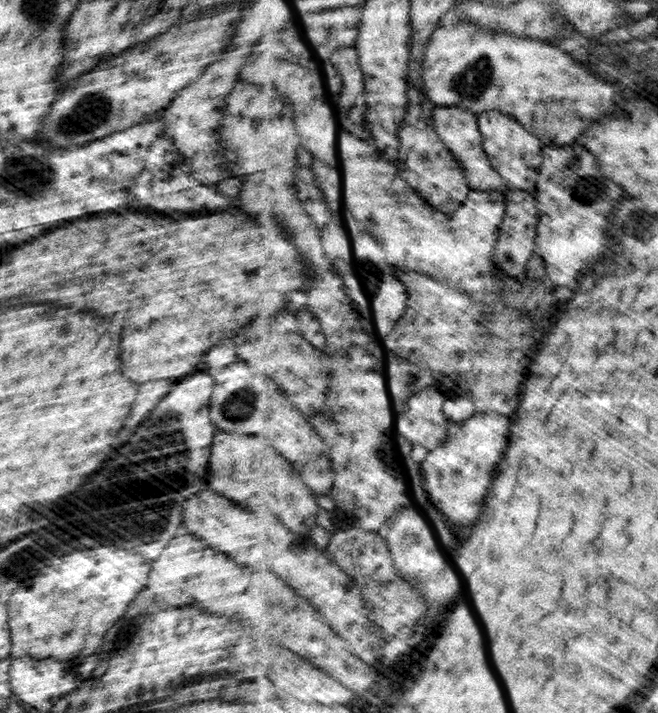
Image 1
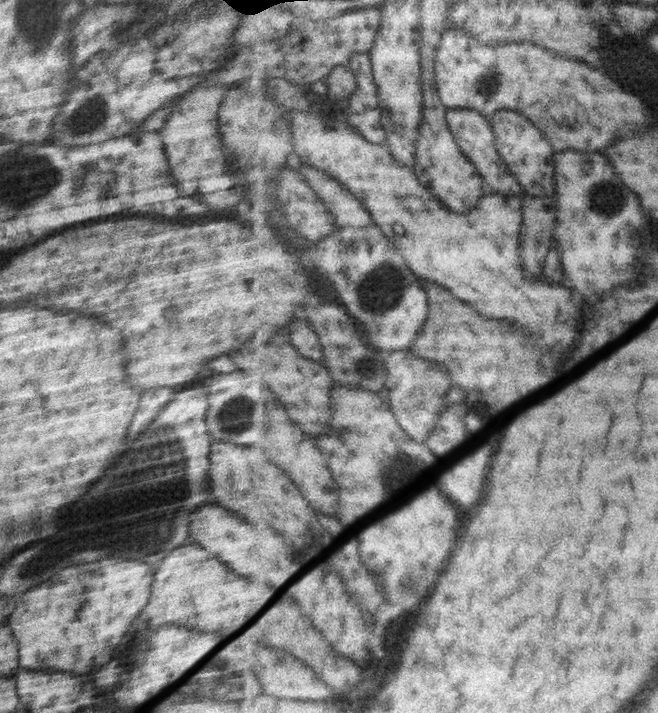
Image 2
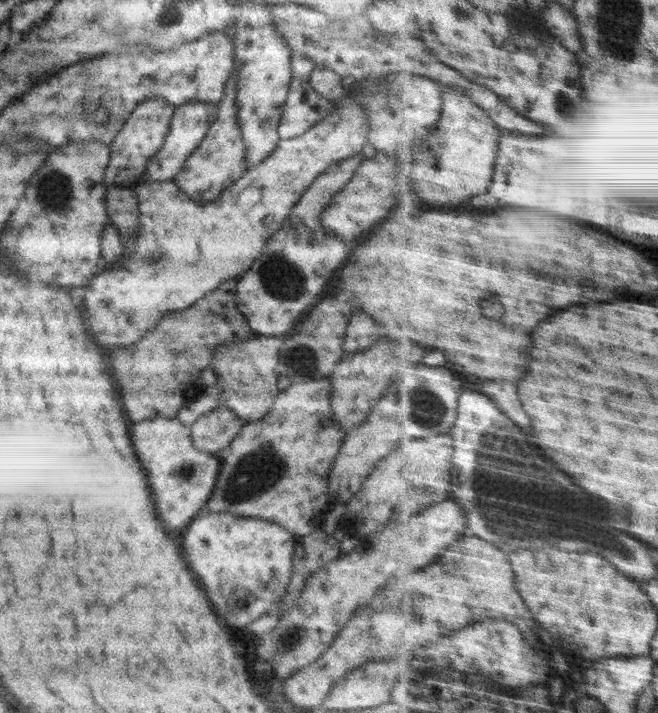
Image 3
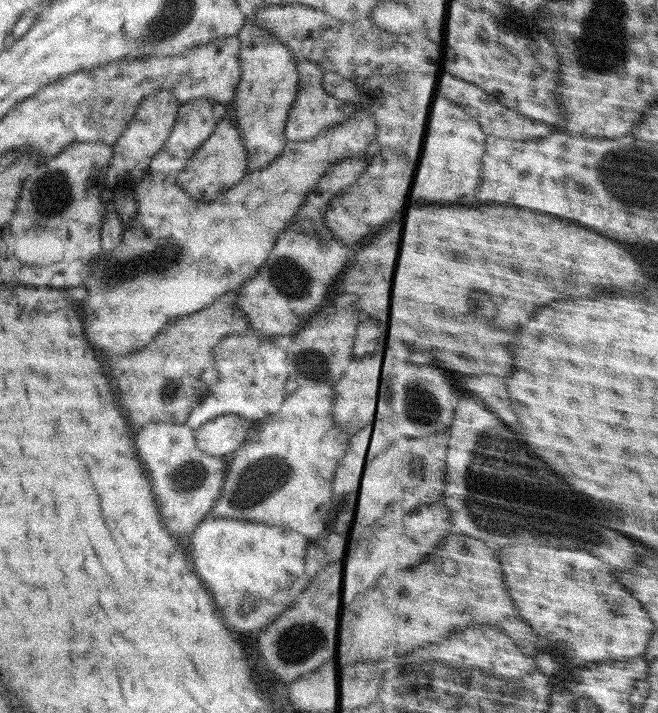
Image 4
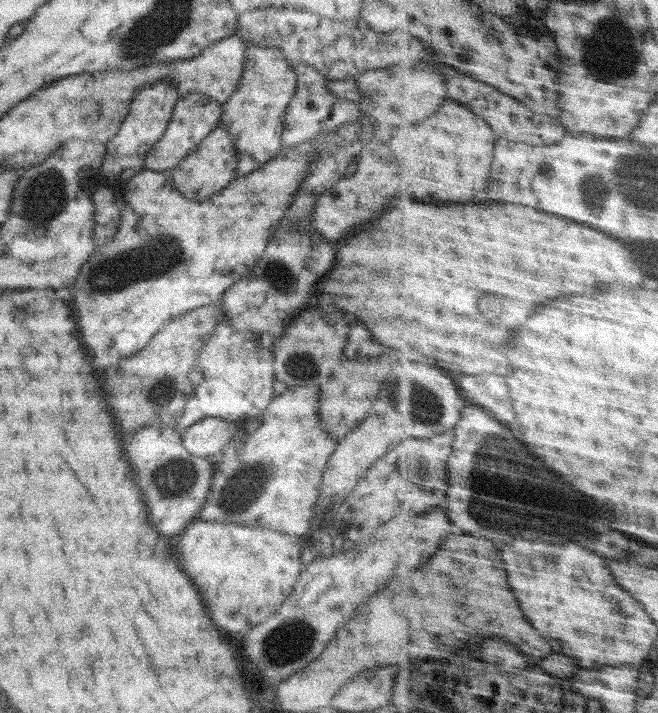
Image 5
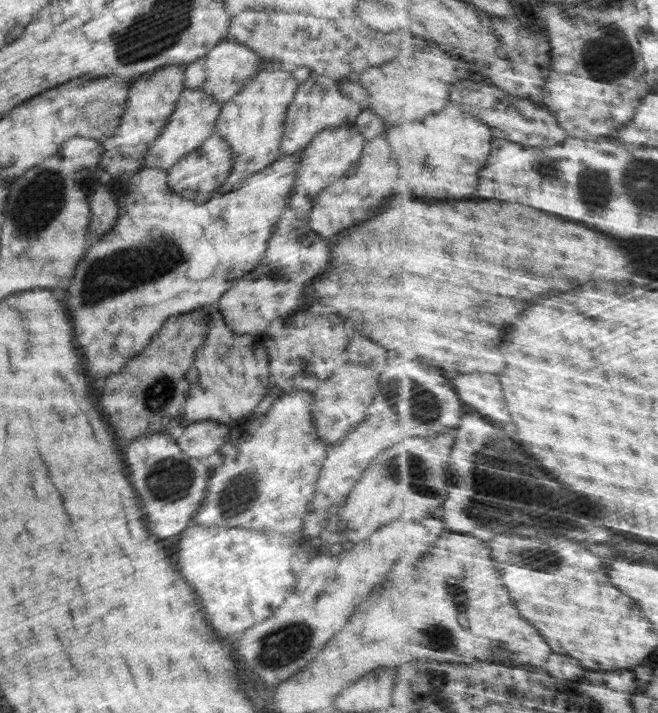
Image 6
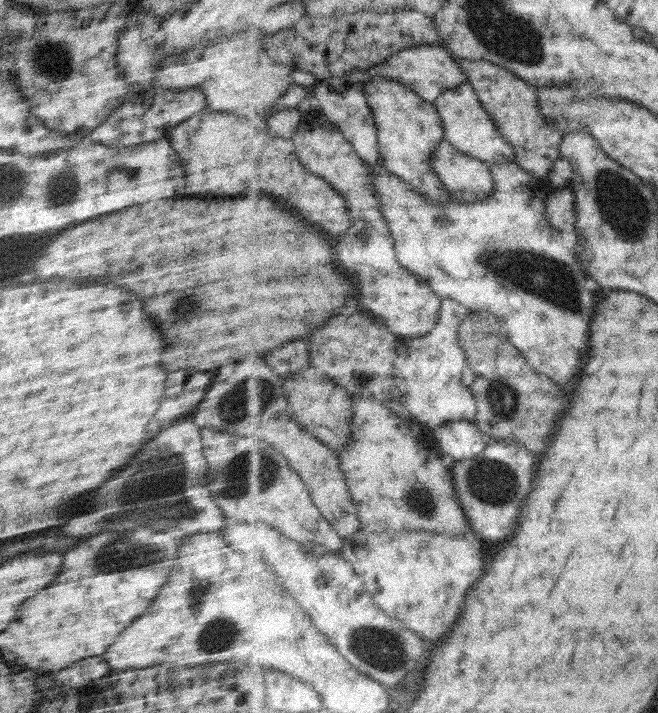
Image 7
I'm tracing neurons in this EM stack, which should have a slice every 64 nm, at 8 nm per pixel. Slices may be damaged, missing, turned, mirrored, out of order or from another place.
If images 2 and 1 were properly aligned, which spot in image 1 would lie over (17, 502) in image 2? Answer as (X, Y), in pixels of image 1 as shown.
(15, 494)

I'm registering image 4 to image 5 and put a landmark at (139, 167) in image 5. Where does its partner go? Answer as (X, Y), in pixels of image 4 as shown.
(143, 168)

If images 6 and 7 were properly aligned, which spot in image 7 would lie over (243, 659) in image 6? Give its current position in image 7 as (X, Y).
(414, 659)

